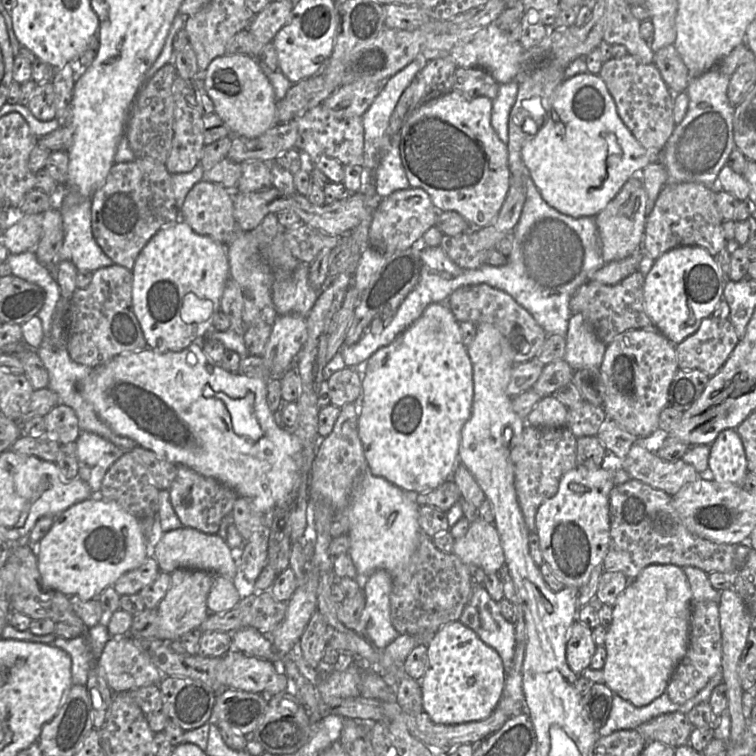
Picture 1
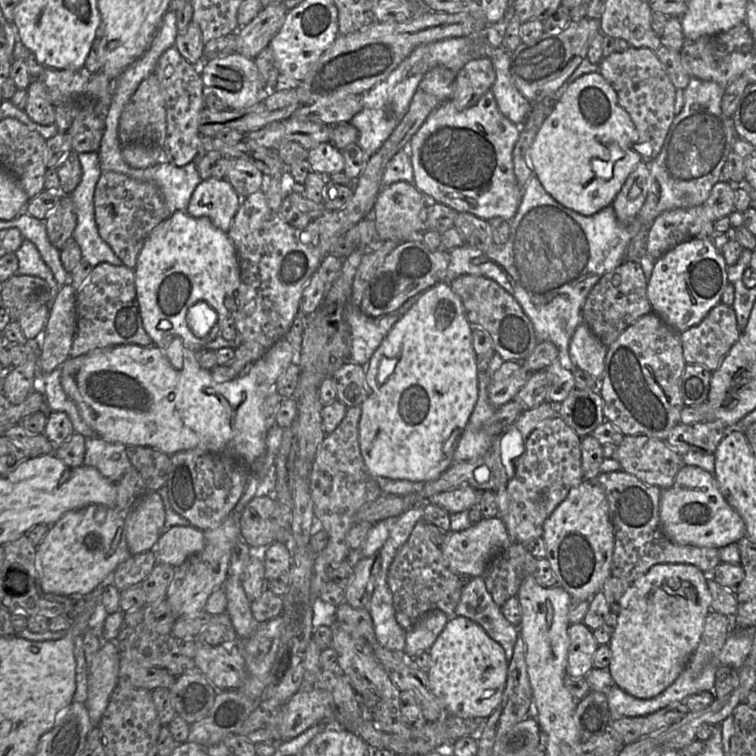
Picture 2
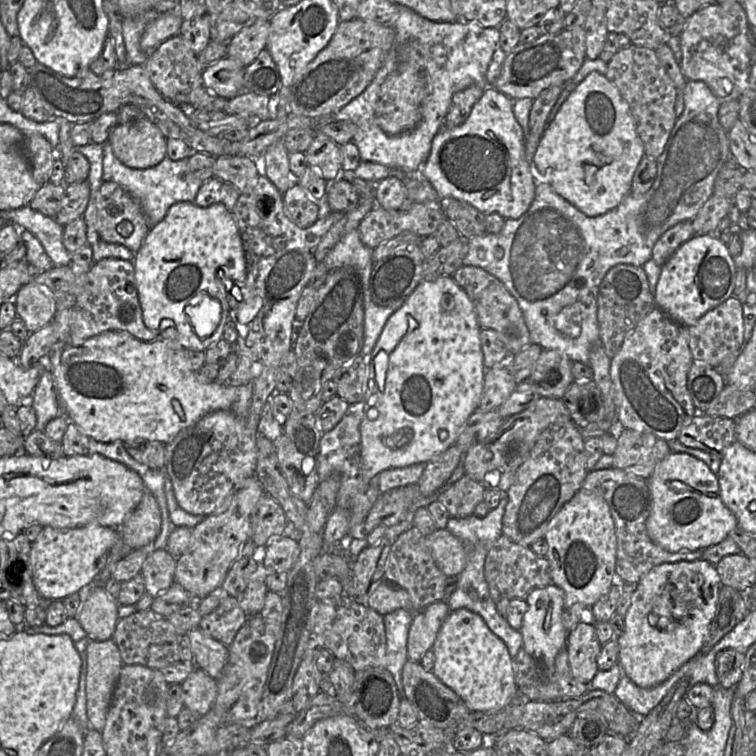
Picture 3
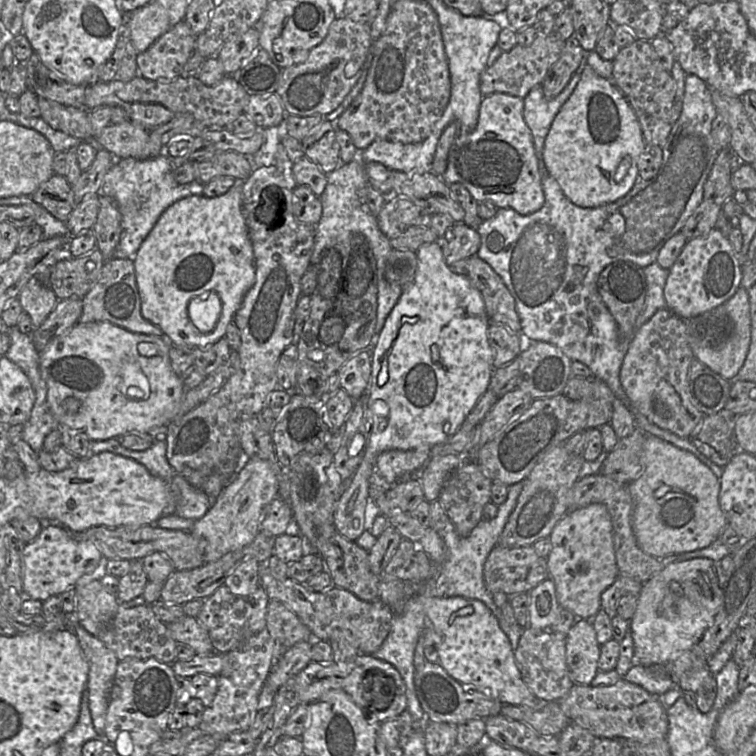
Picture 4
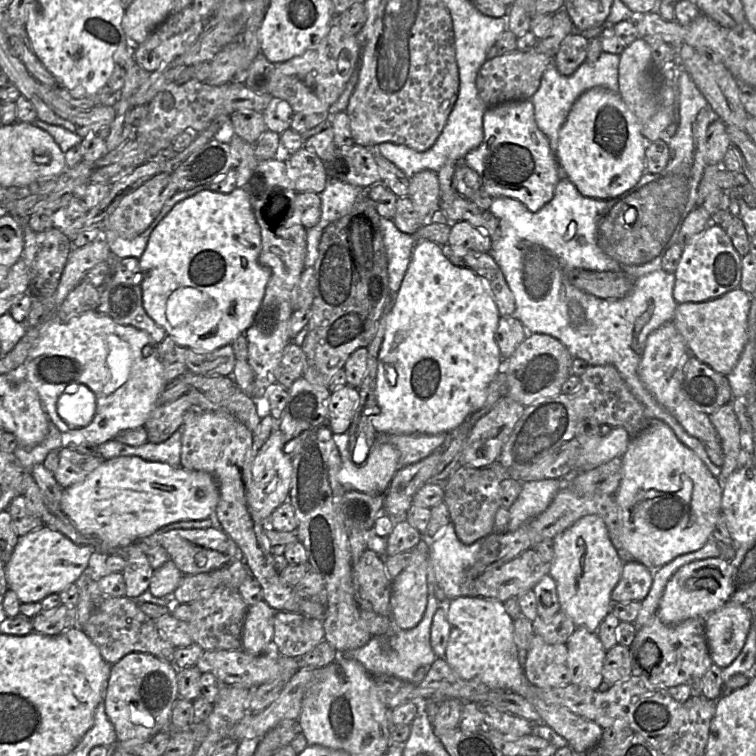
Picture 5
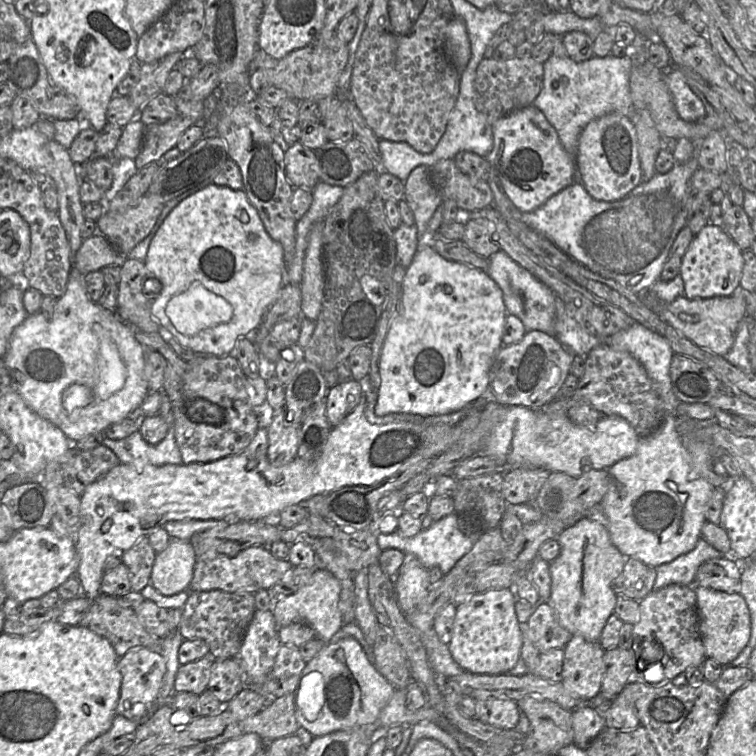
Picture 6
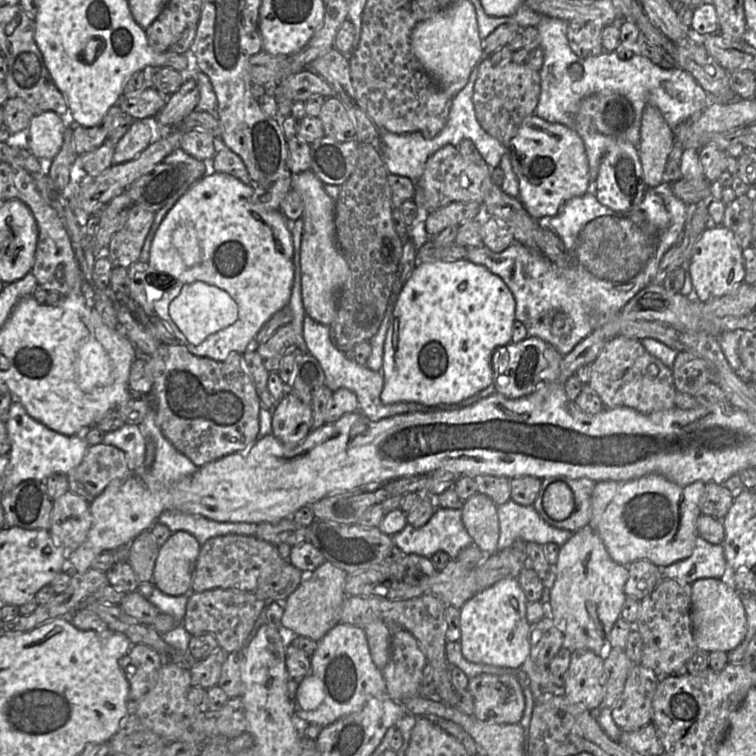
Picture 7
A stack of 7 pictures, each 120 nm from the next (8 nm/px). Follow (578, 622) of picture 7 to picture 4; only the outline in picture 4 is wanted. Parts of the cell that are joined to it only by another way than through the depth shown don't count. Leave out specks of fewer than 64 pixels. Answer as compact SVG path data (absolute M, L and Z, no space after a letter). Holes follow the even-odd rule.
M592 503L565 514L553 528L549 539L552 549L546 558L549 578L556 586L556 596L562 609L572 612L577 619L592 620L601 609L600 596L619 577L615 558L611 517L605 505Z

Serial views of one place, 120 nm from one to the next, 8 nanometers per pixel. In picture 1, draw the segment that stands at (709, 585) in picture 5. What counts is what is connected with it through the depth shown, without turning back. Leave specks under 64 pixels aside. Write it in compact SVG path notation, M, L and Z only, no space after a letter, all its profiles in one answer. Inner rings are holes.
M650 564L618 595L612 606L612 623L607 629L604 647L606 661L602 669L604 683L614 694L636 707L643 707L661 696L678 663L684 657L689 642L690 618L693 606L692 592L680 566Z

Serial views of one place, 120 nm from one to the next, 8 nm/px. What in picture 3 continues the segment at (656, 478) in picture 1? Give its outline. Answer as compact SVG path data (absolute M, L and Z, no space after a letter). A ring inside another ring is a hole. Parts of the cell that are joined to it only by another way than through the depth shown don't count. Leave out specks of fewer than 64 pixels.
M622 429L612 454L612 467L648 479L656 465L670 452L668 442L651 433Z

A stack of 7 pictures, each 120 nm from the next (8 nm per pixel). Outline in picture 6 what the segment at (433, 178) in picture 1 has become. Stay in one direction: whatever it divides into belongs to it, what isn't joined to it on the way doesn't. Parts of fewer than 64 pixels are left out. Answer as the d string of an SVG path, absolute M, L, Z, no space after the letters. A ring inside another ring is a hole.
M533 105L527 106L500 118L492 125L492 132L493 148L485 157L491 165L491 178L501 184L503 191L521 212L537 209L549 198L574 183L571 158L563 147L555 128L538 108Z

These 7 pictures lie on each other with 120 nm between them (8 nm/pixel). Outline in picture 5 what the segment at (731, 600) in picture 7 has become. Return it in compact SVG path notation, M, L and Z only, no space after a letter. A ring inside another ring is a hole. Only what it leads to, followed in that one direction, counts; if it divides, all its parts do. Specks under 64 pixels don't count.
M729 601L704 619L705 635L714 664L721 669L729 666L740 654L751 628L751 611L743 604Z

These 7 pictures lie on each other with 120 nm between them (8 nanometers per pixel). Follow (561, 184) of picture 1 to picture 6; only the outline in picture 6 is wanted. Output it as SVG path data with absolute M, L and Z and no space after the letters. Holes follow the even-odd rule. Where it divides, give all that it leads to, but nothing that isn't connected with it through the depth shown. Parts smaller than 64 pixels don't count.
M612 112L590 121L579 137L578 163L583 185L594 199L612 202L624 198L642 182L633 120L621 113Z

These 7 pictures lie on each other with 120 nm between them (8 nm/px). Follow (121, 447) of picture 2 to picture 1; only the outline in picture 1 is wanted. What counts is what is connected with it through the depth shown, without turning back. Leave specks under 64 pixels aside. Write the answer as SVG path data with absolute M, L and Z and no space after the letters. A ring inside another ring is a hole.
M81 431L76 443L78 460L78 476L86 482L94 495L99 494L102 480L110 466L119 459L125 450L113 444L111 441L93 432Z

